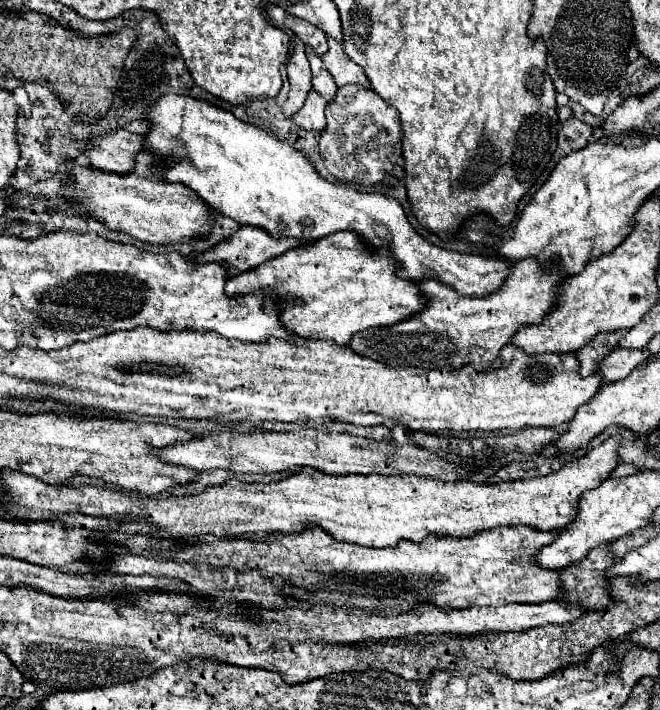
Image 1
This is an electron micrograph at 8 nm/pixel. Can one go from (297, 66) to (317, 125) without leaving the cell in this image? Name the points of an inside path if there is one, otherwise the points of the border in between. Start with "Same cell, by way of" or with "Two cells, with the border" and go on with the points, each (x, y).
Two cells, with the border (292, 118), (304, 106), (307, 96), (313, 88)

